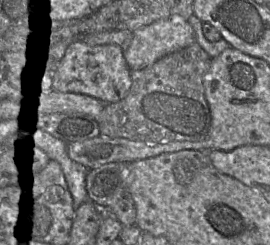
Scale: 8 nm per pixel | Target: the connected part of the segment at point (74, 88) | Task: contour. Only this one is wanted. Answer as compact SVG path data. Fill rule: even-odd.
M80 39L70 42L60 60L56 61L55 90L85 94L103 104L124 99L132 84L131 70L124 58L124 51L115 44L88 45Z

